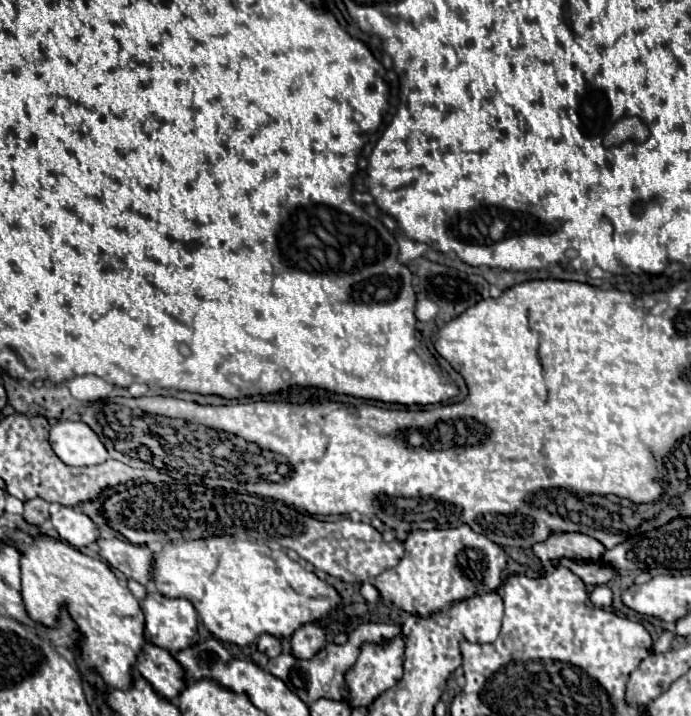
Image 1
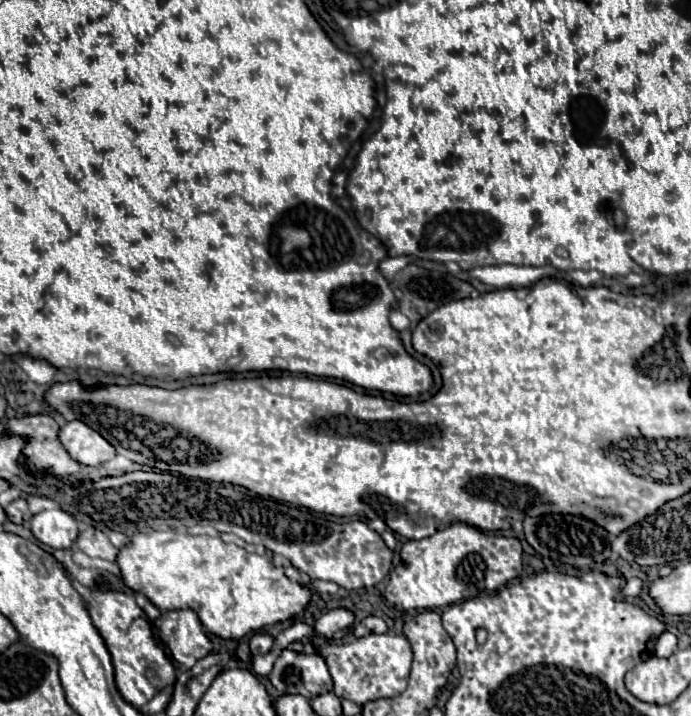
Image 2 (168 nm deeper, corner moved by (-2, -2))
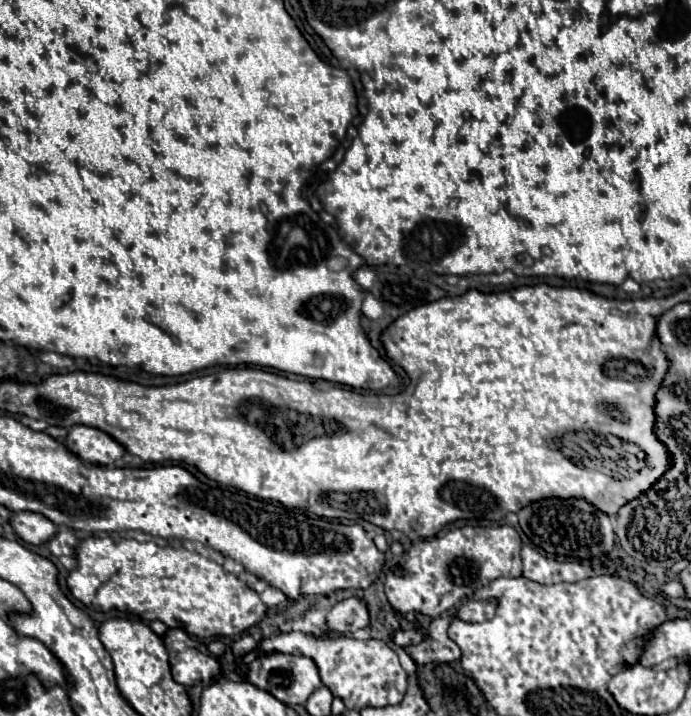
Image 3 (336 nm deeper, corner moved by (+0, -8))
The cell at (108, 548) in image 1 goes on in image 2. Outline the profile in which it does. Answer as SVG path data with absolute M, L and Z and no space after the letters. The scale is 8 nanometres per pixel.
M87 527L87 529L81 529L79 537L77 537L77 547L81 551L85 551L87 555L91 557L101 557L101 559L107 559L107 561L115 561L117 557L117 547L109 543L107 535L101 533L99 529L95 527Z

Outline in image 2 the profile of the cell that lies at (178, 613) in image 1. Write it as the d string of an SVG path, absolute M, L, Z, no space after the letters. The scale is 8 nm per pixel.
M191 609L163 613L155 621L155 629L179 671L189 671L189 667L213 651L201 621Z

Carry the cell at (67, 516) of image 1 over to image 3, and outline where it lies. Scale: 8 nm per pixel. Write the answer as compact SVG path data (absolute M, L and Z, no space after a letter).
M31 511L13 513L11 525L17 531L17 535L25 543L31 543L31 545L43 545L51 541L59 529L51 519L43 517L41 513L31 513Z

